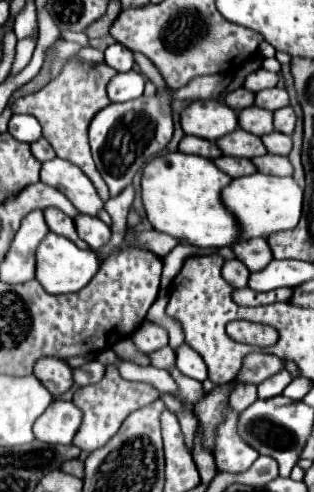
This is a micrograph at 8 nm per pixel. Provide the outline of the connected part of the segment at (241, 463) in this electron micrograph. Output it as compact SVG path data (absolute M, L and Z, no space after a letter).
M227 409L225 421L217 429L217 443L215 443L215 463L219 471L229 473L241 473L253 465L253 461L259 457L259 453L243 443L235 431L237 413Z

